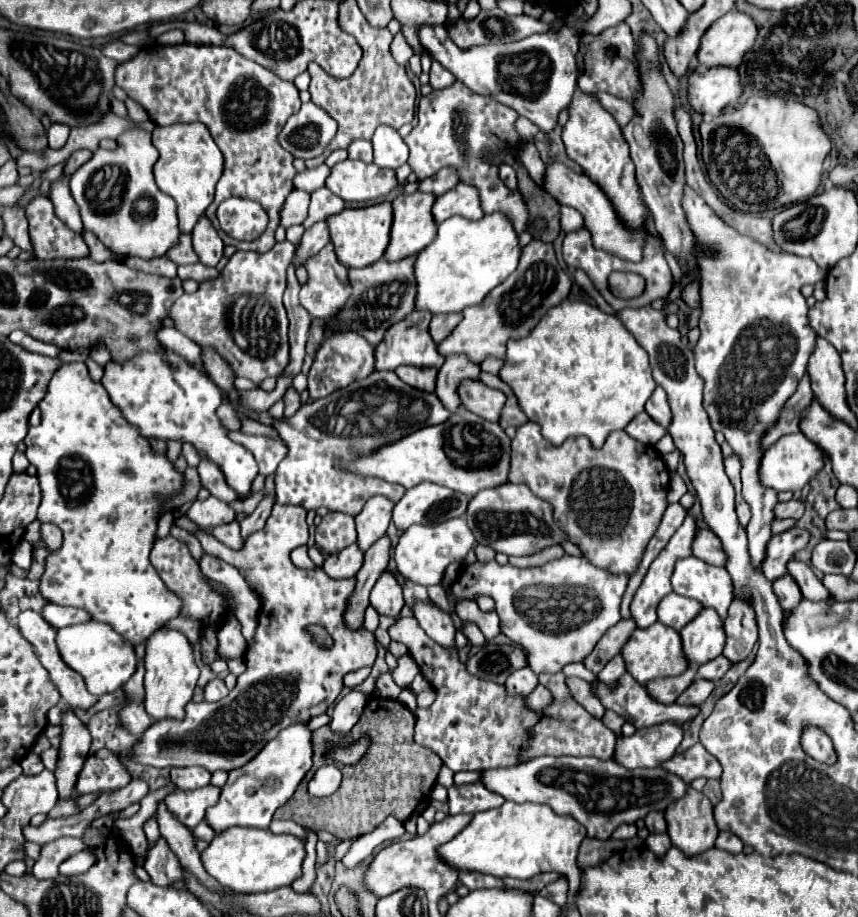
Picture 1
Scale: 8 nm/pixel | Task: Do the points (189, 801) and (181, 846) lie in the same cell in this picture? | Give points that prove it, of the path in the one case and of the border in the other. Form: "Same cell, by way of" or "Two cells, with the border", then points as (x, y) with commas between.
Two cells, with the border (164, 801), (168, 810), (182, 824), (193, 829)

